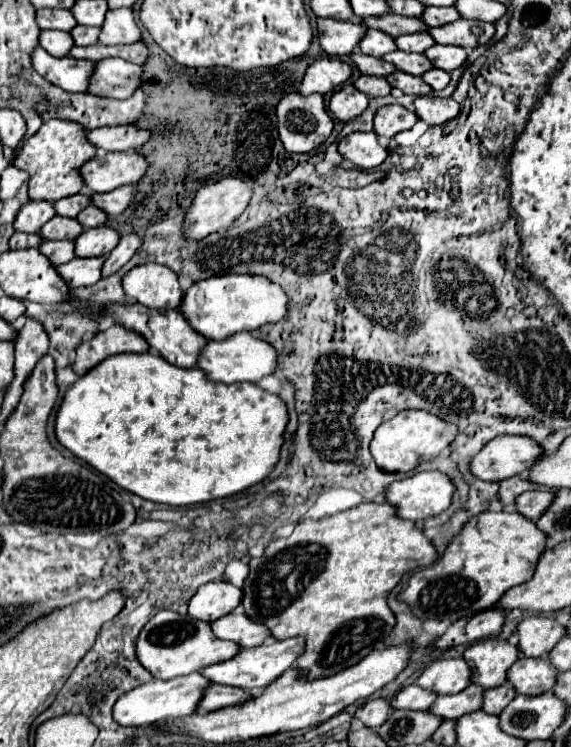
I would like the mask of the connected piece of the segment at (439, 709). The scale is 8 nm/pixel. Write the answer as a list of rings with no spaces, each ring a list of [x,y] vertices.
[[[470,684],[466,690],[462,690],[458,694],[438,696],[436,702],[430,706],[430,712],[436,716],[442,716],[444,720],[448,720],[448,718],[458,720],[460,716],[482,708],[482,694],[484,694],[482,686]]]

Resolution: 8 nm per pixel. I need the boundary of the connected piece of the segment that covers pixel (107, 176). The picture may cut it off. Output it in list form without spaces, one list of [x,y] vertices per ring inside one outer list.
[[[108,152],[86,162],[80,174],[92,192],[110,192],[118,186],[138,184],[146,176],[148,166],[140,152]]]

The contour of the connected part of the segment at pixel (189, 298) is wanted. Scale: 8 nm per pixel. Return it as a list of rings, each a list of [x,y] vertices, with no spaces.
[[[224,274],[194,282],[188,290],[184,290],[180,312],[192,330],[210,340],[222,340],[234,332],[252,332],[264,324],[278,322],[286,314],[286,302],[288,298],[284,290],[272,284],[268,278],[250,274]]]

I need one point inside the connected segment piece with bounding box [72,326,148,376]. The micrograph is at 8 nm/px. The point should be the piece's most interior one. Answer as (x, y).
(110, 342)

